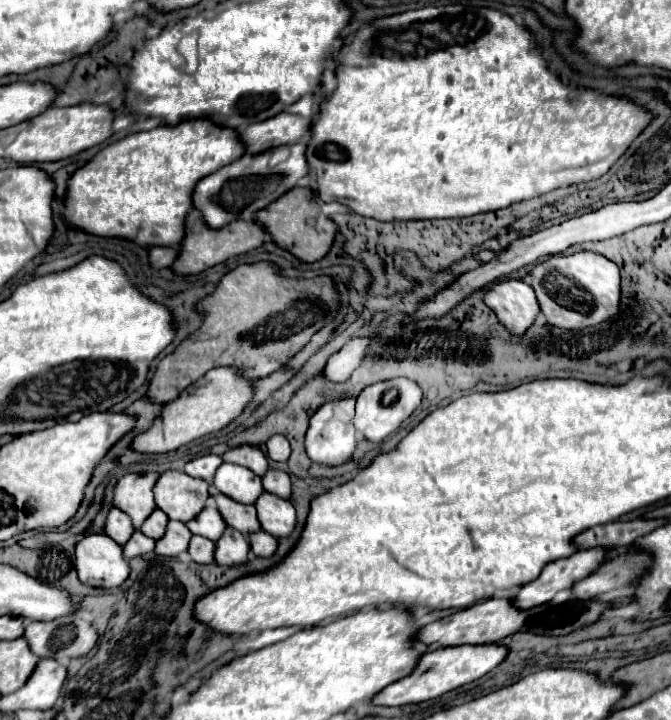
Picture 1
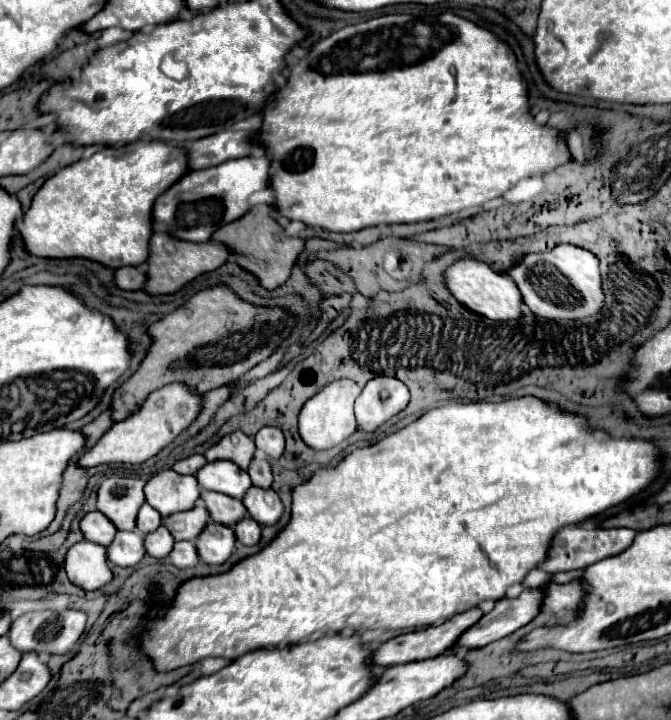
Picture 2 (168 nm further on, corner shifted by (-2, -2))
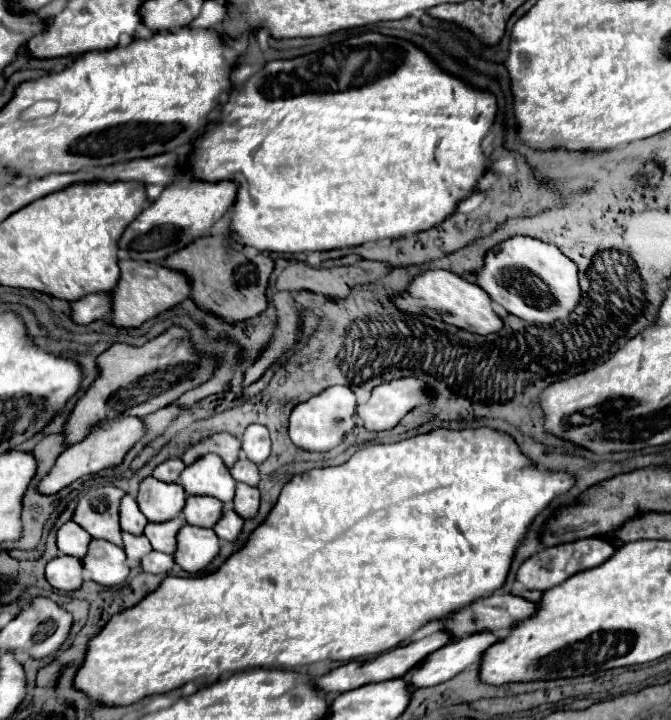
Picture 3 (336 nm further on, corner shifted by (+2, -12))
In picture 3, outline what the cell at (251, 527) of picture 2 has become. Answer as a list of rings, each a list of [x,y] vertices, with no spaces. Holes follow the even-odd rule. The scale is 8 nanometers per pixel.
[[[226,508],[226,512],[222,512],[222,520],[218,520],[218,524],[214,526],[214,532],[220,540],[232,542],[238,538],[242,524],[244,524],[244,520],[232,508]]]

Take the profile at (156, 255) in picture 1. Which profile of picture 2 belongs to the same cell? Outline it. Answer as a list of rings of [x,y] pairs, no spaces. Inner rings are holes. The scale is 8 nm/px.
[[[124,266],[116,272],[116,284],[124,290],[138,290],[144,288],[148,282],[146,272],[142,272],[140,268],[132,268],[132,266]]]

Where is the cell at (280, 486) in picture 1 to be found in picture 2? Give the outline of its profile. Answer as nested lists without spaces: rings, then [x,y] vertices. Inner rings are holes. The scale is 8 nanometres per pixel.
[[[254,458],[250,468],[248,468],[248,474],[250,474],[254,486],[258,486],[258,488],[272,488],[272,482],[274,482],[272,468],[270,468],[270,464],[264,458]]]

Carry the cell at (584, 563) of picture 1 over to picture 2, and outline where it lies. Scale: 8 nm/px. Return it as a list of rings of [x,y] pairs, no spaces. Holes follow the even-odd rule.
[[[526,586],[518,598],[502,598],[496,602],[494,610],[484,614],[480,622],[470,626],[456,646],[480,648],[494,640],[500,640],[514,630],[526,626],[542,608],[542,590],[540,586]]]

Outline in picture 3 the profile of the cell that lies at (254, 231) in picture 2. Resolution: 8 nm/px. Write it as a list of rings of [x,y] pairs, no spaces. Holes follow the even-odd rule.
[[[228,234],[200,238],[190,246],[170,254],[164,264],[168,268],[186,272],[186,276],[190,276],[190,286],[192,286],[190,298],[200,310],[214,314],[228,324],[238,324],[266,310],[268,306],[266,284],[268,284],[268,276],[274,270],[274,262],[262,254],[256,254],[254,258],[248,260],[246,256],[240,256],[234,248],[226,248],[222,244],[224,240],[228,240]]]

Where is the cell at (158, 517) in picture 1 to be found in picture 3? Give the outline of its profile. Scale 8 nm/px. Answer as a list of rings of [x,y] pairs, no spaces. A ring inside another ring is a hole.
[[[124,496],[122,504],[120,504],[120,524],[124,532],[130,534],[142,534],[144,526],[148,524],[146,516],[138,510],[138,504],[132,496]]]

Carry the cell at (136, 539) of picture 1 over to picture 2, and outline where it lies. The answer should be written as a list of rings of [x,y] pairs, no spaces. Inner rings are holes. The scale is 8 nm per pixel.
[[[118,532],[108,548],[110,567],[136,566],[144,556],[144,536],[138,532]]]

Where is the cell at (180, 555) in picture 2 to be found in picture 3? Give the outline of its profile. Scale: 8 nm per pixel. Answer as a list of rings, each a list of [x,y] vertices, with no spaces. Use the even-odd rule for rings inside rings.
[[[150,552],[140,560],[140,566],[144,572],[150,574],[168,574],[174,566],[174,558],[170,554],[162,554],[162,552]]]

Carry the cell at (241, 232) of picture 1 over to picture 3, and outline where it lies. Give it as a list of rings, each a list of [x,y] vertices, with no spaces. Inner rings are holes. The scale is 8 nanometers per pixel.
[[[118,260],[120,280],[110,294],[112,316],[110,324],[116,328],[140,328],[150,318],[174,308],[184,298],[190,296],[190,282],[182,272],[164,268],[160,264],[136,262],[136,260]]]

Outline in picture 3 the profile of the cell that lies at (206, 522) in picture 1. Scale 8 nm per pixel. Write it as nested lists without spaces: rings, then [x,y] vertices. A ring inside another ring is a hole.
[[[174,518],[160,524],[146,524],[144,536],[150,540],[154,550],[160,550],[164,554],[174,554],[176,550],[176,534],[184,526],[184,518]]]

